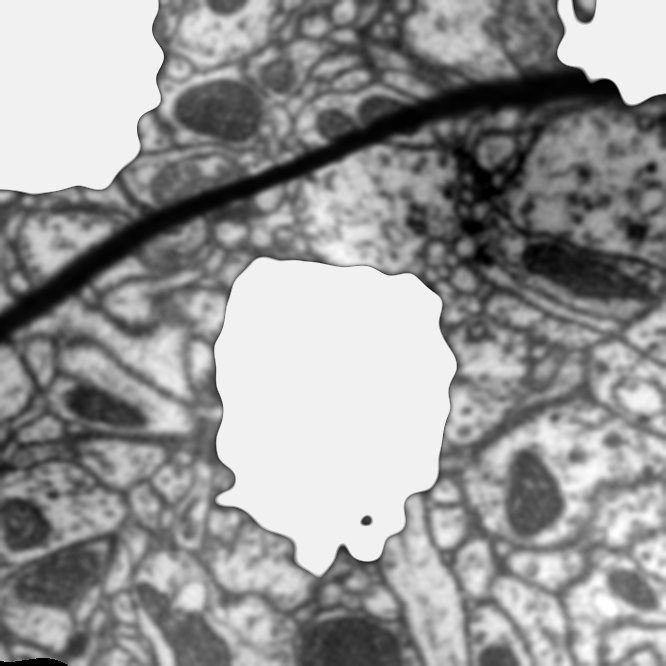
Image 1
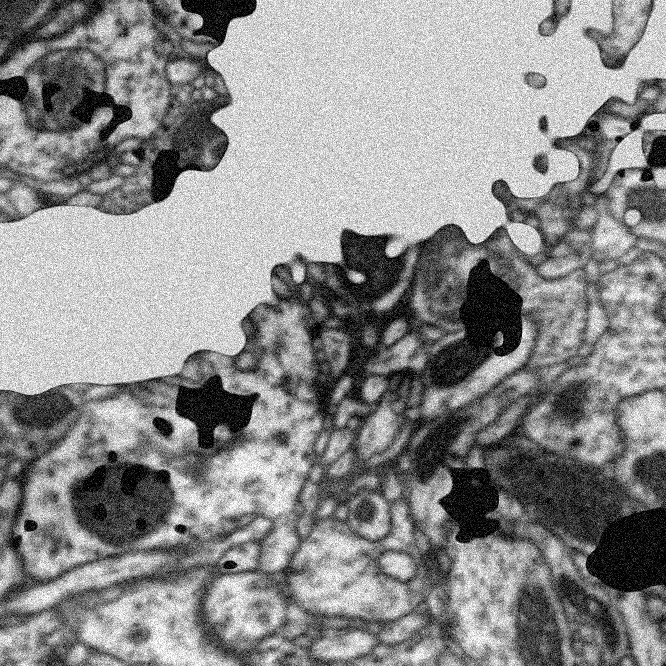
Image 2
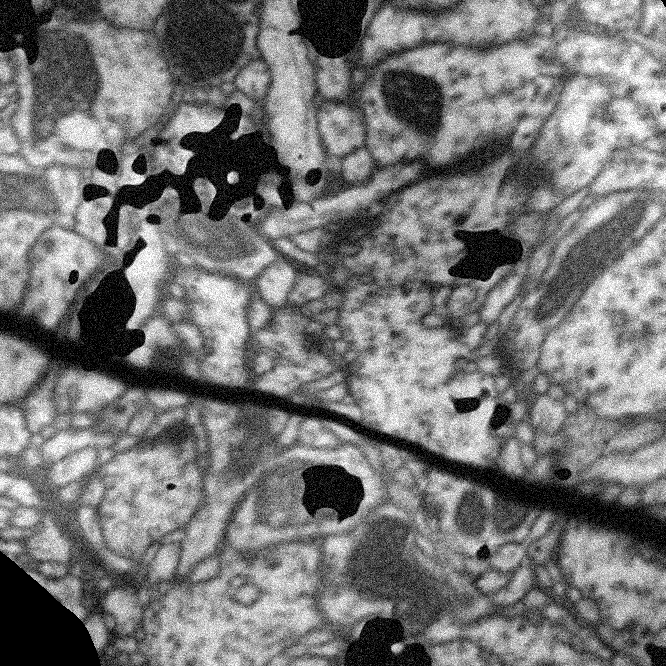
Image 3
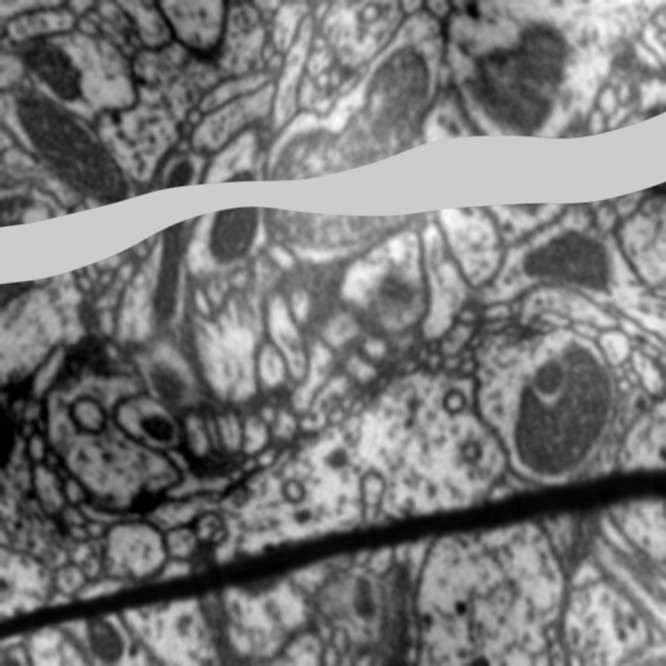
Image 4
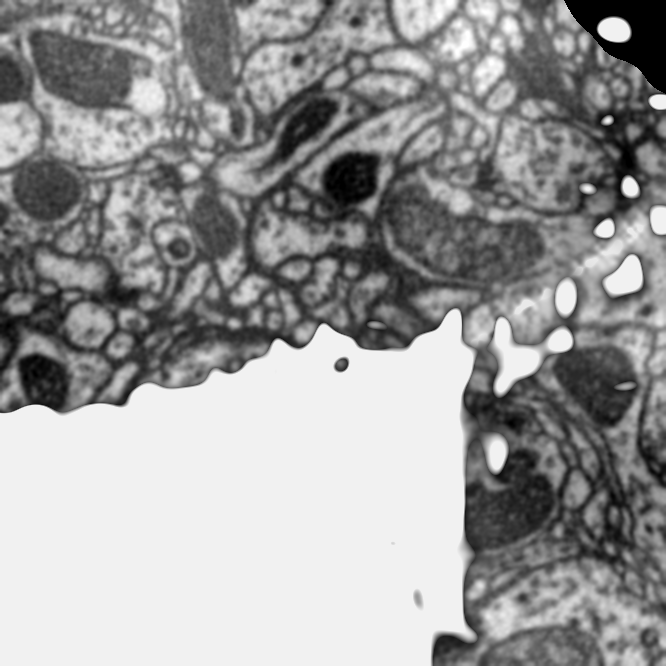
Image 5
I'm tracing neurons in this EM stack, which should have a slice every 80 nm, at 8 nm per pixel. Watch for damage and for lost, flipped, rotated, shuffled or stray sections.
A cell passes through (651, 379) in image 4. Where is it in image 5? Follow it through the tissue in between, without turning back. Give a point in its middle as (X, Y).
(594, 517)

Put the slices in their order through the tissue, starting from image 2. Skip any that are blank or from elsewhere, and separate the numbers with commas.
2, 4, 5, 3, 1

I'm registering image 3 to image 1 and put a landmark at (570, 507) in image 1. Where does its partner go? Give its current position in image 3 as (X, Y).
(445, 82)

